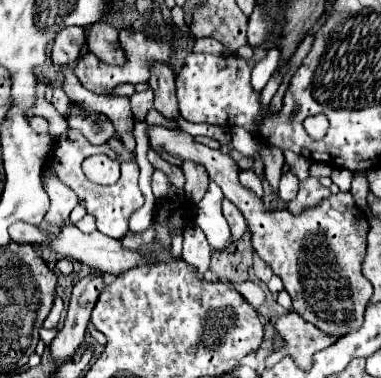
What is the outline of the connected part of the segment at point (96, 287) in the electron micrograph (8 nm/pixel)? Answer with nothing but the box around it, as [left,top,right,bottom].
[51,275,105,361]

